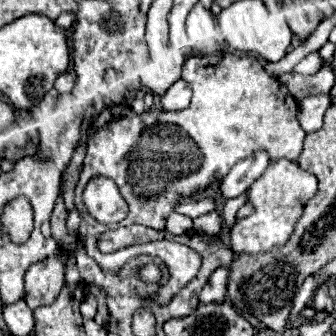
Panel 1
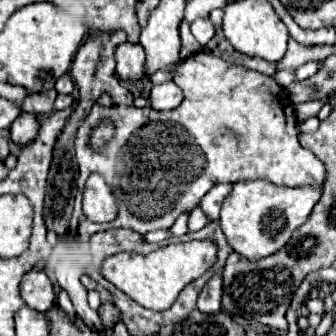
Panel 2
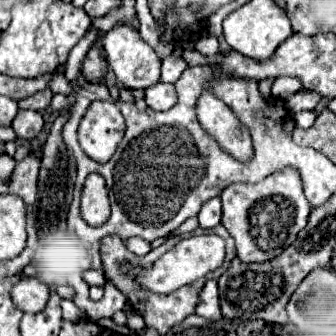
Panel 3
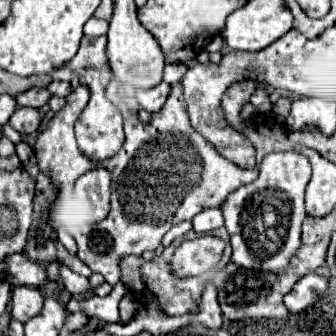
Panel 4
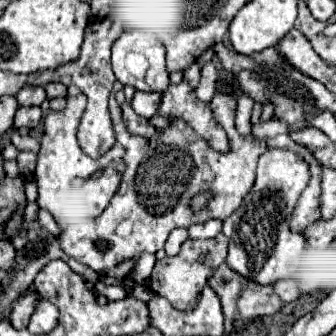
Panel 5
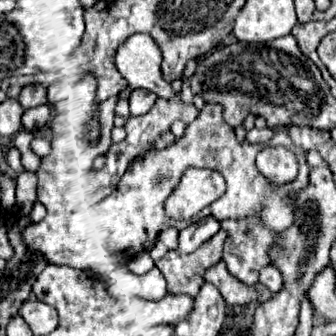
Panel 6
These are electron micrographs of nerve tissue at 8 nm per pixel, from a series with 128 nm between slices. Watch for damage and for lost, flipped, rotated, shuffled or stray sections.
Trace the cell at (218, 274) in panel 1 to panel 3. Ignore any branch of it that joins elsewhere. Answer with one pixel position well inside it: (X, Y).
(209, 308)

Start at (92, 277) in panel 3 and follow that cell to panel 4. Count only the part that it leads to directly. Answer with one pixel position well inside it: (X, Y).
(43, 244)

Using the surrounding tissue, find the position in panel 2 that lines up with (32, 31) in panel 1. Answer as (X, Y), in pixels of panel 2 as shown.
(35, 30)

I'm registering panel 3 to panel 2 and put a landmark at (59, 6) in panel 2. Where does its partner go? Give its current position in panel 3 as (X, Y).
(59, 6)

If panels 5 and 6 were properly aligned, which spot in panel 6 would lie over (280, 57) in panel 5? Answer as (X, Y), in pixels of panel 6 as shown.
(278, 53)

